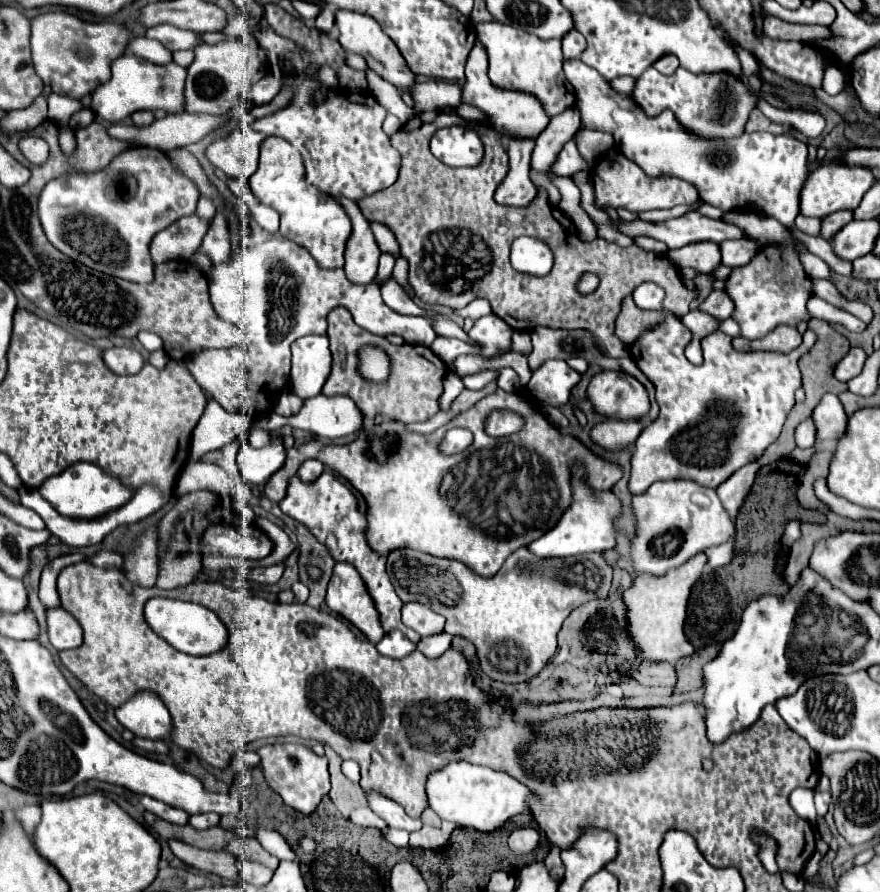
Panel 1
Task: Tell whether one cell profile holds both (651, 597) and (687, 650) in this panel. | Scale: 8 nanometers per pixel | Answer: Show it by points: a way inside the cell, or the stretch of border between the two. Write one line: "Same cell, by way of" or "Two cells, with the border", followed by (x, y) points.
Same cell, by way of (667, 627)

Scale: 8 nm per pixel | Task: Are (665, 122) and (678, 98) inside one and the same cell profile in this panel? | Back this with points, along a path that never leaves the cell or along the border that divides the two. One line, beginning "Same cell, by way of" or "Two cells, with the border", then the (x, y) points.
Two cells, with the border (641, 109), (650, 117), (658, 116), (661, 112), (669, 109), (677, 117), (677, 122), (680, 122), (681, 126), (684, 126), (685, 130), (691, 133)

